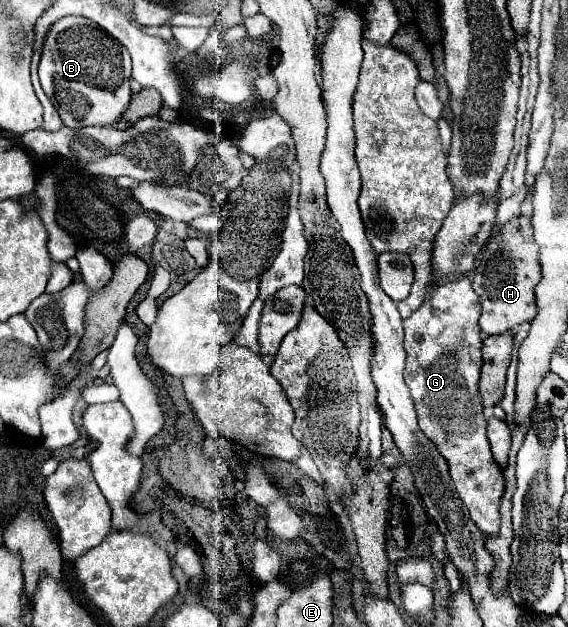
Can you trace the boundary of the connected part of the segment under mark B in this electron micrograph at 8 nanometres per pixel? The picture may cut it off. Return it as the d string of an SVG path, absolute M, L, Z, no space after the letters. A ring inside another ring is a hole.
M64 17L56 21L44 41L42 59L38 65L40 83L52 105L56 107L60 119L68 129L80 129L80 127L106 127L116 121L120 121L120 115L124 115L128 103L132 101L130 91L130 79L132 79L132 63L128 51L112 39L106 31L92 27L84 17Z

